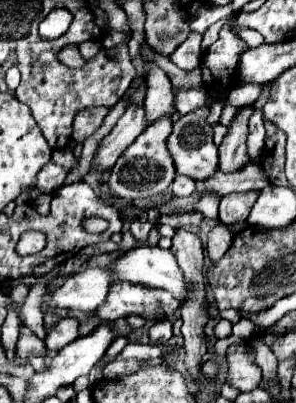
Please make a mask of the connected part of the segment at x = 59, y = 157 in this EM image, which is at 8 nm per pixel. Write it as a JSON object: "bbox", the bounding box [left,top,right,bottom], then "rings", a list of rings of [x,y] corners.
{"bbox":[52,151,78,171],"rings":[[[54,151],[52,153],[52,161],[66,167],[68,171],[72,171],[78,165],[78,159],[72,155],[72,151]]]}

